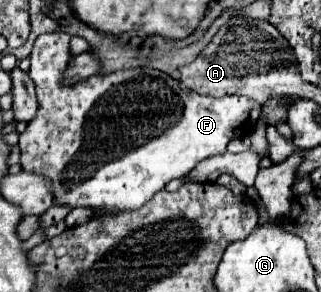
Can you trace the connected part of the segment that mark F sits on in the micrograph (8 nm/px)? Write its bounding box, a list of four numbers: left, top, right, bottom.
[19,31,261,213]

